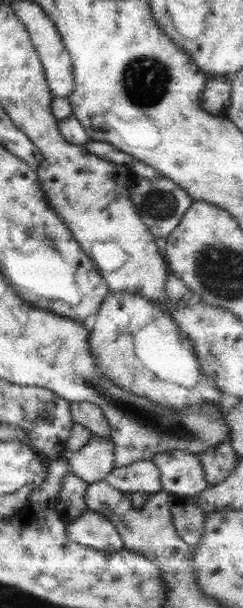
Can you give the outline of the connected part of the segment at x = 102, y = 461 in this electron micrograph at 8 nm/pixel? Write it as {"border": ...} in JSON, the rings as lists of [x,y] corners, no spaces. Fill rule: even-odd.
{"border":[[[91,436],[87,444],[66,458],[77,476],[95,483],[105,479],[115,467],[115,443],[109,436]]]}

